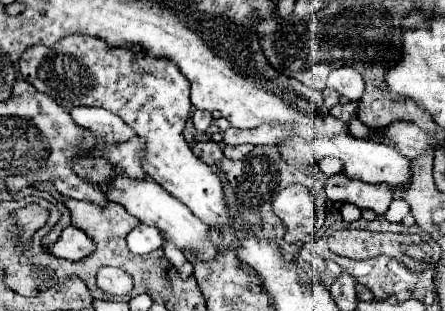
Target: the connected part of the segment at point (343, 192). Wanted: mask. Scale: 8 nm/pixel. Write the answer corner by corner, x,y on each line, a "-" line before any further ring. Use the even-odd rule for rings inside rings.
342,173
328,177
326,195
336,203
352,203
360,209
372,209
378,215
384,215
392,201
392,191
384,183
358,183
354,179
346,179

